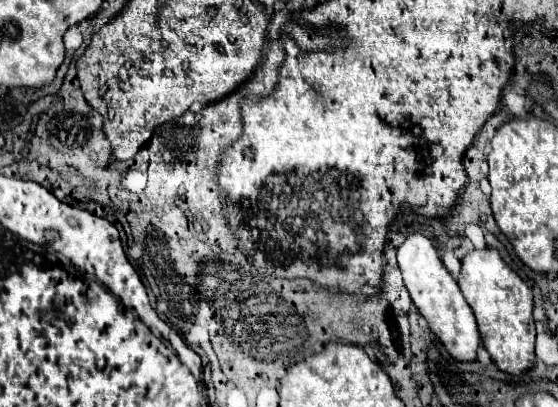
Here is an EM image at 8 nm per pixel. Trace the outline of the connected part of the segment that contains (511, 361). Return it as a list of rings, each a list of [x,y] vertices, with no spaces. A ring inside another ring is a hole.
[[[494,247],[470,251],[462,259],[458,283],[462,295],[466,297],[468,305],[476,315],[484,347],[488,349],[492,361],[510,375],[520,375],[522,371],[530,369],[536,361],[534,355],[536,327],[530,311],[530,303],[534,307],[532,289],[518,277],[514,269],[510,269],[510,265],[500,257],[498,249]]]

